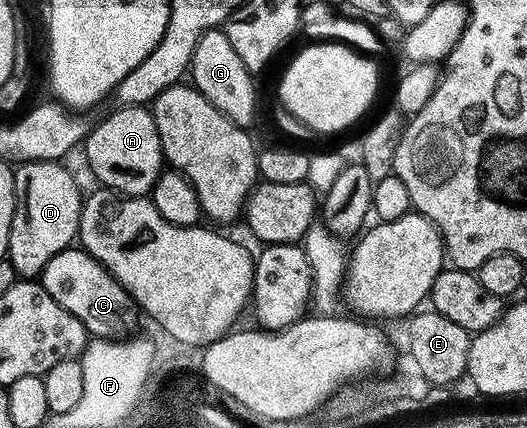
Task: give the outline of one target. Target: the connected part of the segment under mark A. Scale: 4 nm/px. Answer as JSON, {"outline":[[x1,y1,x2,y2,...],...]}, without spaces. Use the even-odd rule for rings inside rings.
{"outline":[[131,105,114,107,110,116,102,118,90,127,83,141,85,160,97,175,98,185,112,190,122,197,148,197,163,171,163,157,159,146,159,130,155,130,155,118,148,107]]}

